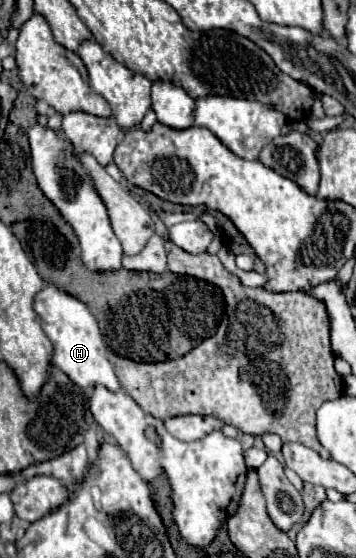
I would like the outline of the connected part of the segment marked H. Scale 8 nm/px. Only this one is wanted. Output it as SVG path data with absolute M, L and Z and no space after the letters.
M46 284L34 298L34 310L42 320L42 330L54 346L54 366L60 368L80 390L92 390L96 384L106 386L110 392L120 390L120 382L112 364L106 358L106 342L98 328L96 318L86 304L74 296L60 292L56 286Z

